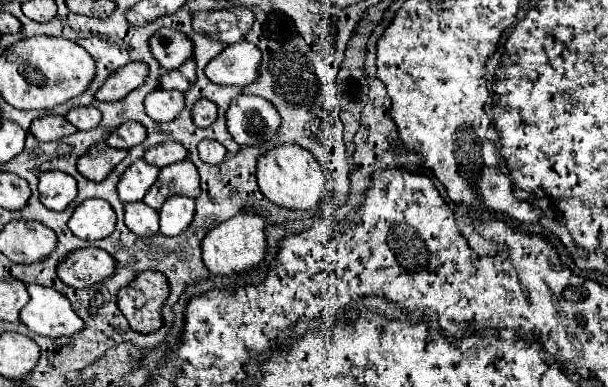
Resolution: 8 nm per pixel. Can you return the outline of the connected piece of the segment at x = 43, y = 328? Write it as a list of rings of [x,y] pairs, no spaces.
[[[26,285],[30,301],[20,311],[20,321],[38,335],[72,335],[84,325],[74,313],[70,301],[52,287]]]

